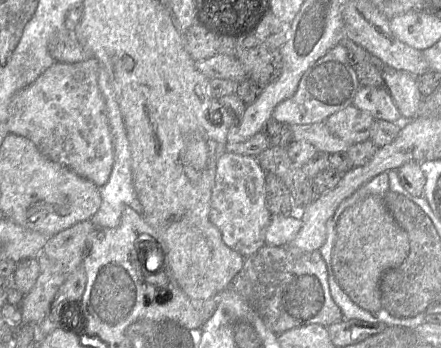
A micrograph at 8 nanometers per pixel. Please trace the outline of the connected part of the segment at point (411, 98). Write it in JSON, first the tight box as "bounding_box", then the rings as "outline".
{"bounding_box":[384,66,425,120],"outline":[[[385,66],[384,88],[397,105],[403,120],[413,119],[425,98],[419,91],[417,77]]]}

